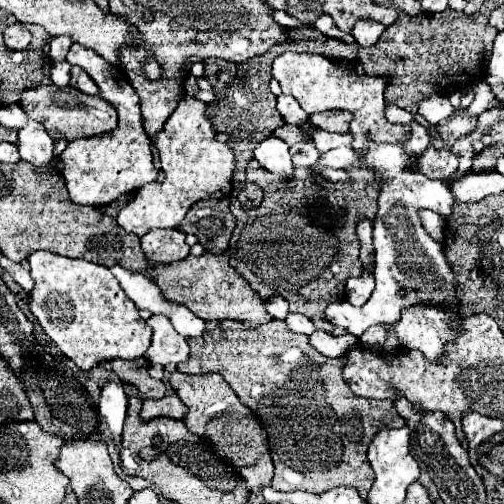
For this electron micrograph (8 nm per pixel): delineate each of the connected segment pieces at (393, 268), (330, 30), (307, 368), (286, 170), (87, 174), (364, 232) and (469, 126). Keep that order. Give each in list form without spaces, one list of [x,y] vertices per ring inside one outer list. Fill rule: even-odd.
[[[278,95],[278,111],[284,117],[286,123],[302,125],[306,131],[310,131],[316,149],[322,153],[318,159],[320,167],[332,167],[332,169],[346,169],[354,165],[354,159],[358,159],[358,167],[370,167],[380,183],[380,197],[378,197],[378,215],[374,217],[374,277],[376,287],[366,301],[366,305],[355,307],[348,301],[340,301],[328,307],[328,321],[332,321],[336,327],[348,329],[348,333],[360,337],[372,325],[378,323],[394,323],[400,319],[400,311],[414,305],[414,303],[434,303],[434,305],[456,305],[456,285],[452,279],[452,271],[444,259],[442,243],[436,243],[424,229],[422,223],[418,225],[418,209],[426,207],[432,211],[438,211],[442,217],[448,217],[452,211],[454,197],[444,181],[432,181],[430,177],[424,177],[422,173],[412,169],[409,164],[414,163],[424,153],[424,147],[430,145],[430,131],[420,125],[414,115],[400,109],[394,103],[386,105],[386,119],[392,119],[392,123],[398,125],[410,125],[410,137],[408,141],[396,145],[396,143],[378,143],[368,137],[368,149],[364,153],[356,153],[352,145],[352,133],[328,133],[320,129],[312,129],[308,121],[308,113],[300,107],[300,103],[290,95]],[[402,289],[410,291],[406,297],[400,293]]]
[[[320,15],[312,25],[314,25],[318,31],[322,31],[324,35],[328,35],[328,37],[336,37],[336,39],[340,39],[340,41],[344,41],[344,43],[354,43],[354,37],[348,35],[348,33],[344,33],[344,31],[340,31],[340,29],[336,29],[336,23],[334,23],[332,17],[328,17],[328,15]]]
[[[276,319],[260,325],[260,329],[248,329],[248,325],[240,325],[238,321],[210,321],[208,331],[202,337],[190,337],[188,345],[190,359],[180,363],[178,371],[188,375],[222,375],[240,401],[262,421],[274,461],[272,487],[276,491],[308,491],[320,495],[344,485],[356,487],[362,497],[368,495],[374,481],[372,467],[366,459],[368,441],[372,441],[376,431],[382,427],[404,427],[404,419],[394,409],[392,401],[356,397],[352,389],[348,389],[348,383],[342,377],[344,357],[332,359],[322,355],[310,345],[306,335],[292,333],[286,329],[284,321]]]
[[[270,135],[268,139],[264,139],[256,151],[254,151],[254,159],[268,169],[270,173],[286,179],[292,175],[292,159],[290,159],[290,147],[286,141],[282,141],[276,135]]]
[[[74,43],[66,57],[72,65],[84,67],[84,71],[96,81],[100,87],[100,97],[110,101],[118,109],[118,127],[104,135],[94,135],[86,139],[76,139],[68,143],[60,159],[64,161],[62,177],[68,187],[70,199],[78,205],[108,205],[116,201],[122,193],[140,189],[146,183],[156,181],[156,167],[152,163],[152,139],[144,131],[142,123],[142,111],[140,111],[140,99],[136,91],[132,89],[130,81],[126,79],[126,73],[122,73],[116,65],[104,61],[98,53],[92,49],[84,49],[82,45]]]
[[[362,217],[356,225],[356,233],[358,233],[358,239],[360,239],[360,259],[364,265],[368,265],[368,257],[372,253],[372,221]]]
[[[460,115],[460,117],[448,117],[448,119],[440,121],[438,123],[438,131],[440,131],[442,139],[452,145],[454,139],[458,139],[460,135],[470,133],[474,129],[474,125],[476,125],[476,119],[474,117]]]

